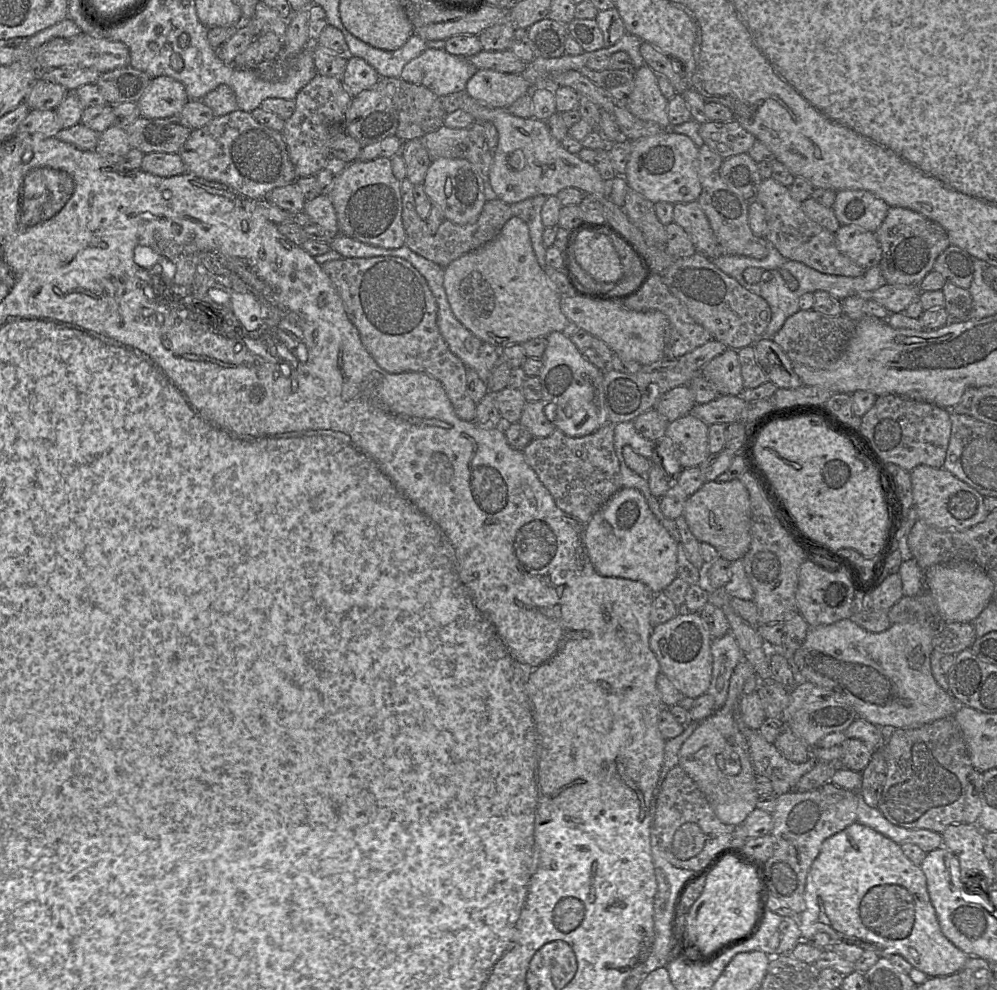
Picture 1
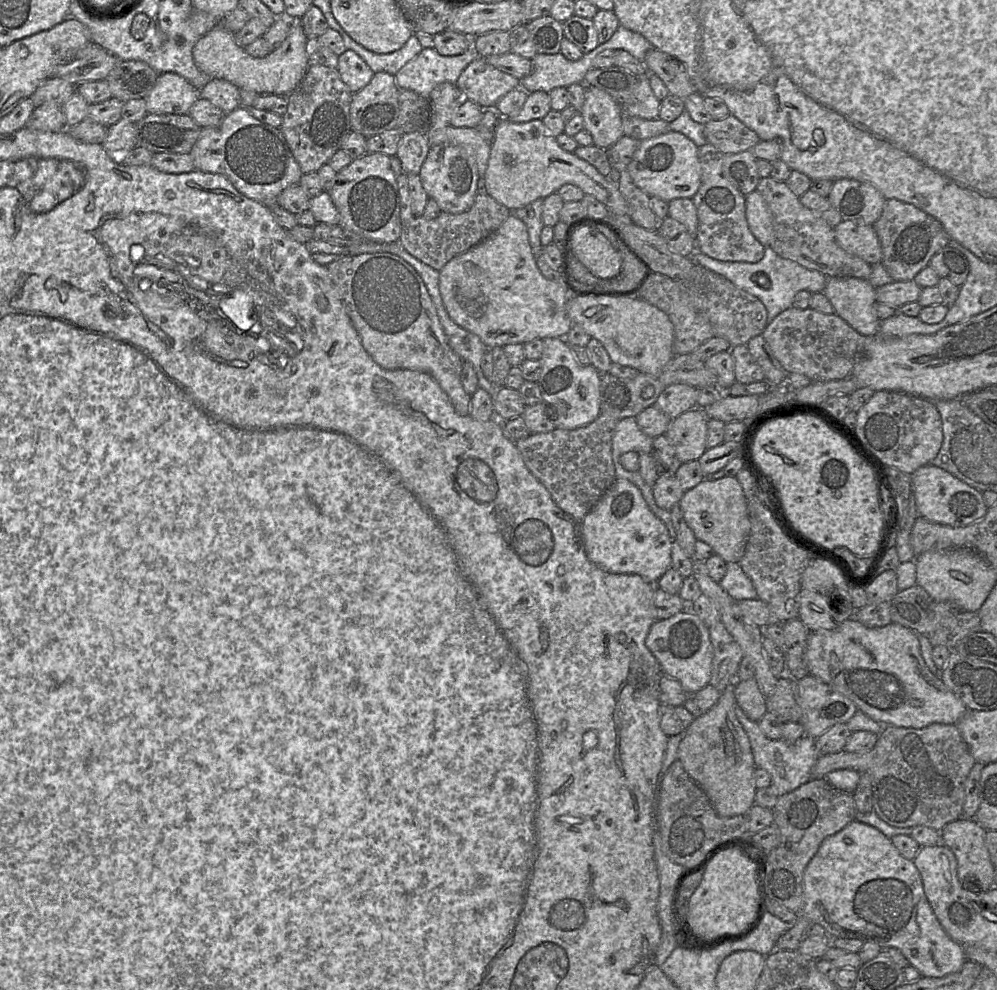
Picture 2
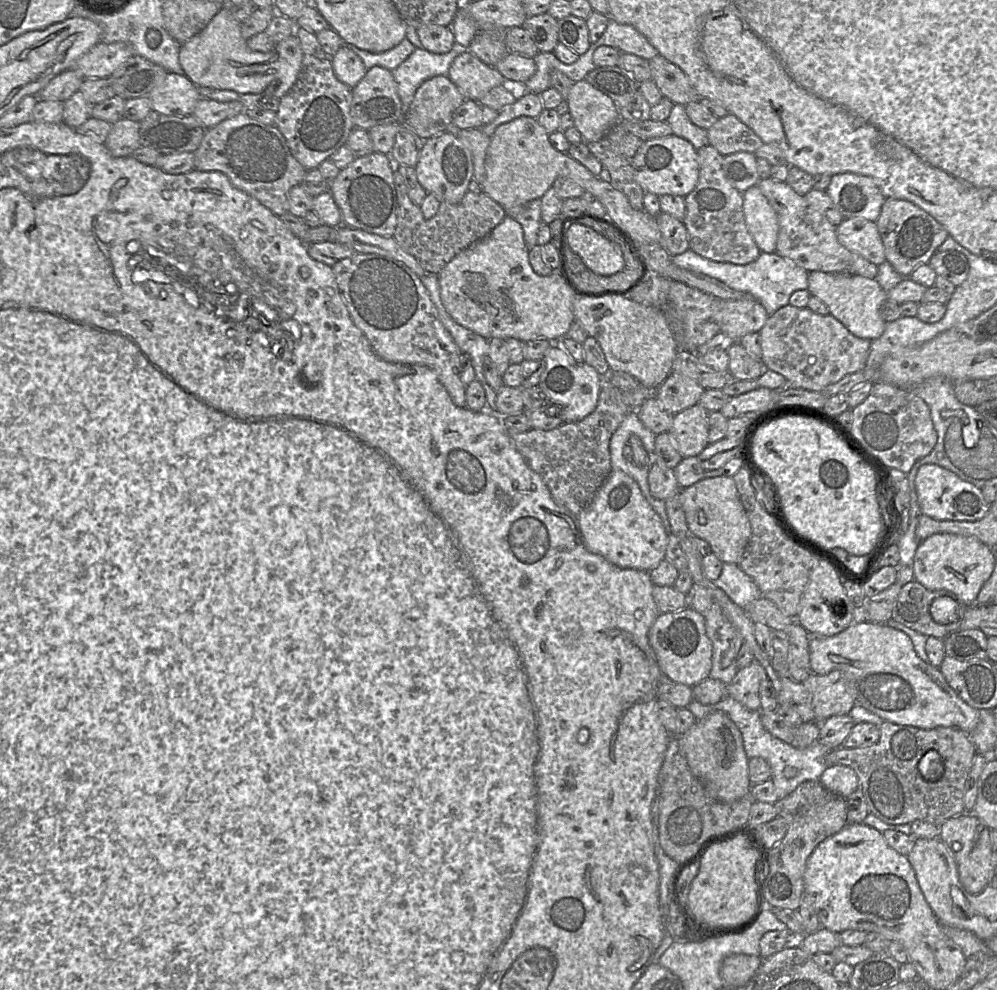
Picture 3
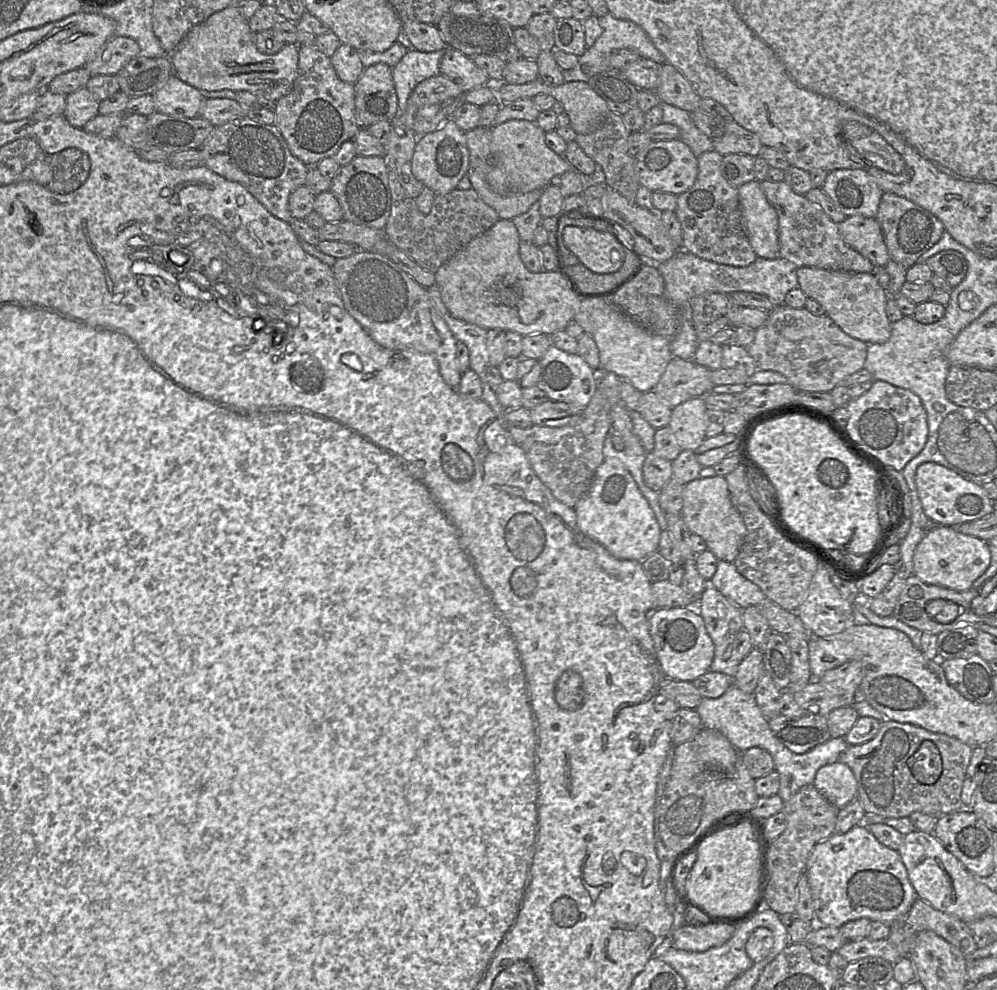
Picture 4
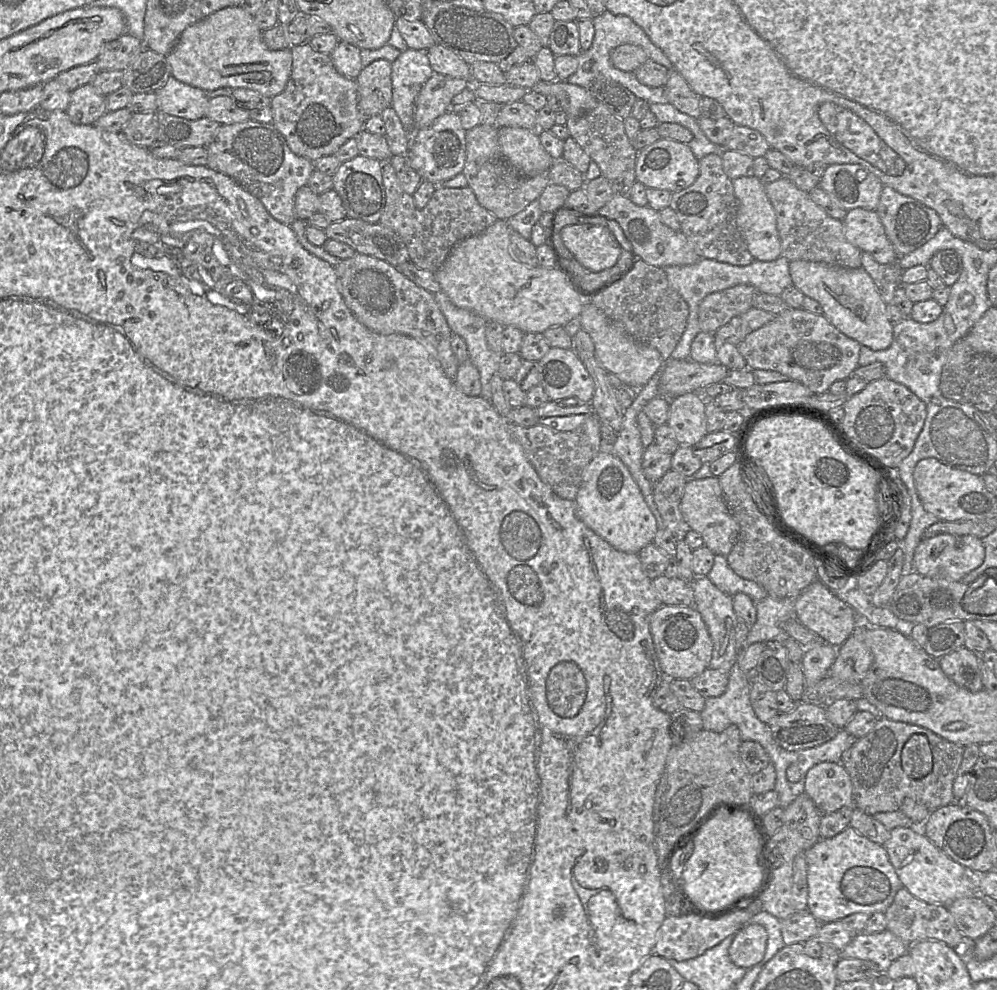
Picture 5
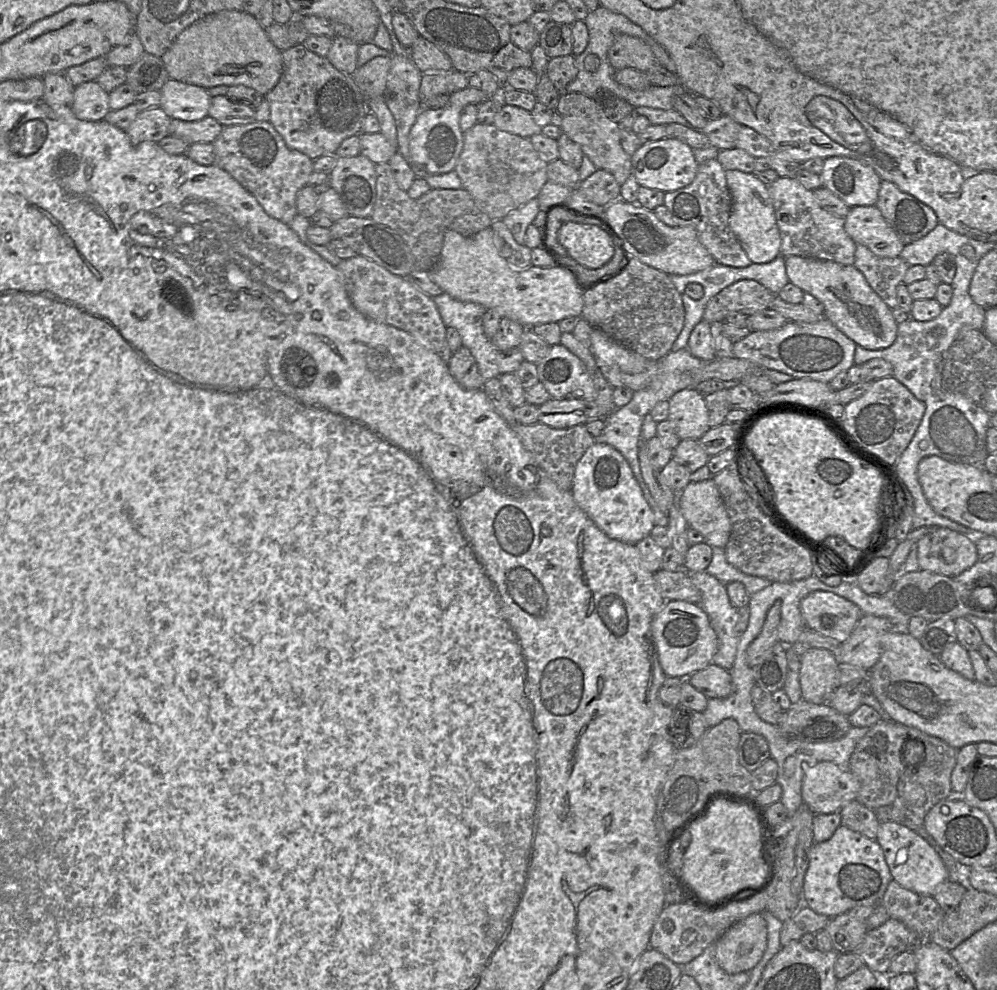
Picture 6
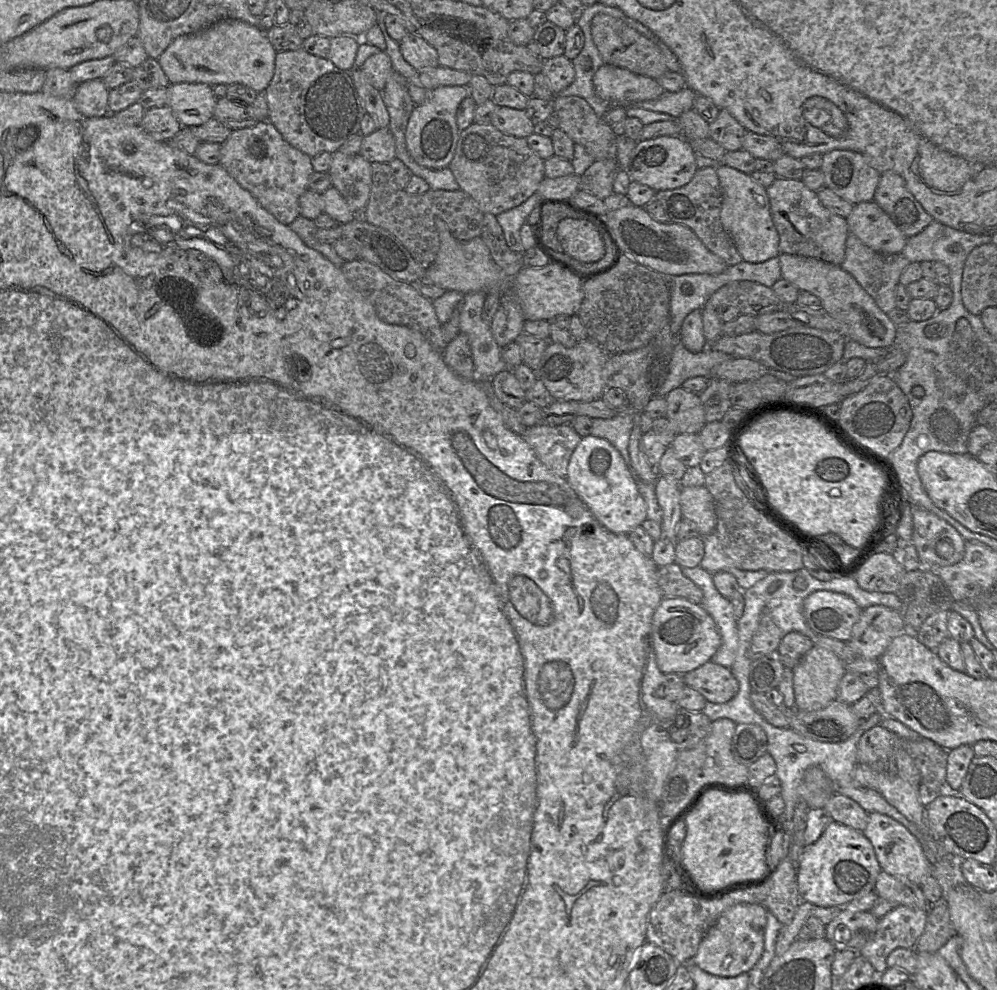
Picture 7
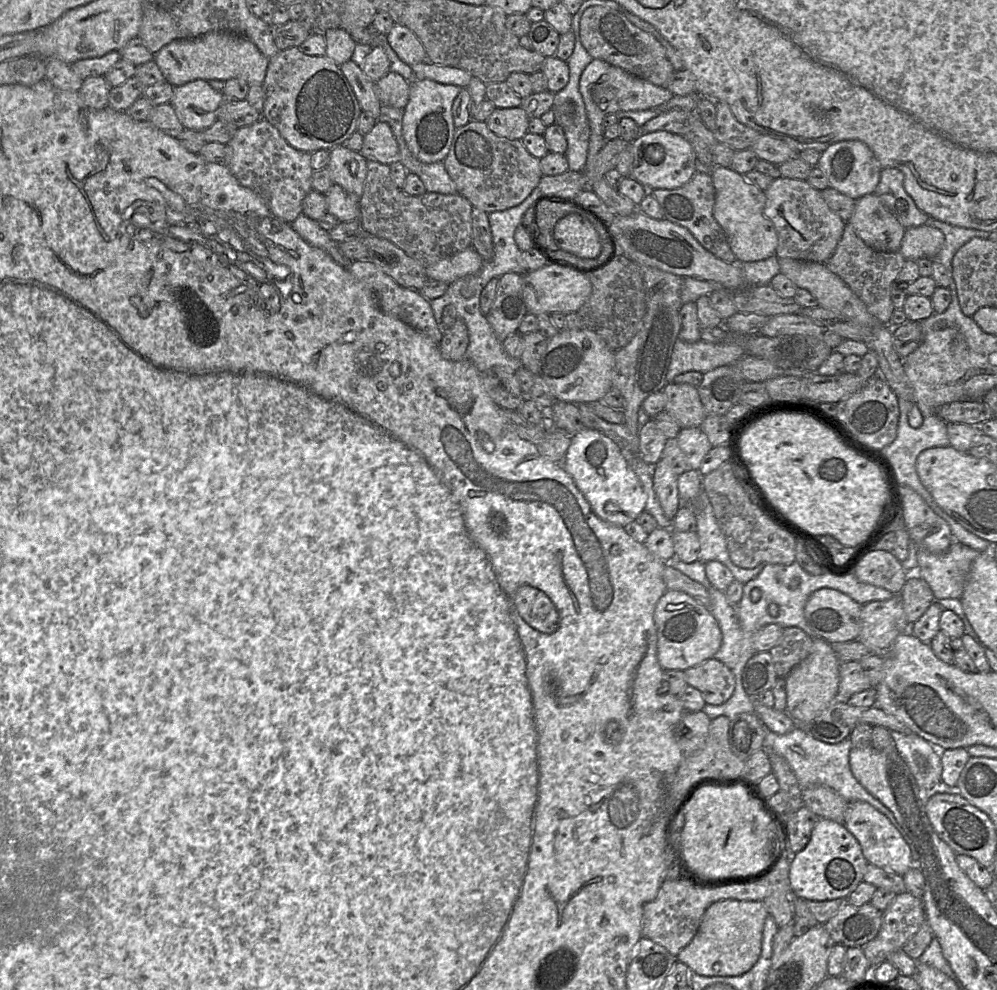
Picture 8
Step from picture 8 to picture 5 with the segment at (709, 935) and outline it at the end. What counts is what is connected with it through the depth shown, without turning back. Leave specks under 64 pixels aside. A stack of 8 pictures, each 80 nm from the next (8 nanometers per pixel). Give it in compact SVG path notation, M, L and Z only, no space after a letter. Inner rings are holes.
M748 923L735 934L729 957L736 966L749 970L763 959L767 941L767 931L763 926Z

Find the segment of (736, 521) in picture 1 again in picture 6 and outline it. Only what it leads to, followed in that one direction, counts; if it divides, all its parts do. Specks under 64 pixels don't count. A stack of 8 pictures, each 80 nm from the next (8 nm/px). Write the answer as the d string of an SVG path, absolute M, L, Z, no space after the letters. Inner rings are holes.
M713 479L689 482L677 495L687 526L700 532L711 547L725 549L731 535L731 522Z

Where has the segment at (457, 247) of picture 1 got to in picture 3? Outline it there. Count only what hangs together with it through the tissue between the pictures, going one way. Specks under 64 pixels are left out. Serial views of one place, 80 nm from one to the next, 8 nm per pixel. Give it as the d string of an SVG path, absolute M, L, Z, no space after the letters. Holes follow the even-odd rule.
M396 169L393 181L397 198L397 225L393 239L428 274L438 274L457 254L486 237L506 217L501 205L483 192L467 191L460 202L440 202L435 216L425 219L420 207L409 198L403 177Z

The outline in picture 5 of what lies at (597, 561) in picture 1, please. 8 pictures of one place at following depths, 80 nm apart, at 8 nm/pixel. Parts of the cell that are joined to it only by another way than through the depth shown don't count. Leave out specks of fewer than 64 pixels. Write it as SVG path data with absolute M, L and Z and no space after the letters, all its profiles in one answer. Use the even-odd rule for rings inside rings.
M600 451L586 466L574 503L579 519L617 550L638 554L657 533L657 521L637 483L625 464L611 454Z

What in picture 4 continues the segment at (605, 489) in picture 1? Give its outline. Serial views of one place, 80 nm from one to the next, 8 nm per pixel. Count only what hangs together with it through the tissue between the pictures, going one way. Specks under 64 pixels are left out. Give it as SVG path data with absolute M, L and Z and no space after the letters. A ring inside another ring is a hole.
M601 372L597 388L588 406L581 412L580 420L564 427L532 425L518 428L505 423L504 428L514 442L524 451L531 468L552 492L554 497L570 507L575 507L589 491L596 469L604 461L603 443L611 427L611 407L622 401L619 393L621 379L612 372Z

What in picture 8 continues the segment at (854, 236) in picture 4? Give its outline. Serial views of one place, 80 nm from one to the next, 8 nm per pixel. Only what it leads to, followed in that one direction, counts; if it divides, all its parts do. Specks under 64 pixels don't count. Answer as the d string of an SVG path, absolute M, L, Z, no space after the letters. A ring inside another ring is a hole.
M867 194L857 199L853 214L847 222L872 249L881 252L899 251L906 228L876 194Z

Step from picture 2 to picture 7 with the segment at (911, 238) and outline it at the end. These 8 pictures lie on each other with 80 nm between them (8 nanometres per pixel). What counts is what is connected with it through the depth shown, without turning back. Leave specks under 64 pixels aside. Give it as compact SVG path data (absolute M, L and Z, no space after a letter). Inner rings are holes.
M895 172L881 174L873 200L908 238L923 231L934 220Z

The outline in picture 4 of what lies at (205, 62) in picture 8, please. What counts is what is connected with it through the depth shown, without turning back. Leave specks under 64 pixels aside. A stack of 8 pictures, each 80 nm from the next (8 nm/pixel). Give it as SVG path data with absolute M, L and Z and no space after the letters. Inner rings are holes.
M236 6L218 11L194 26L168 55L172 65L172 74L200 91L248 91L277 101L291 90L297 77L299 46L286 44L276 54L263 54L255 45L254 34L249 27L248 20L242 16Z

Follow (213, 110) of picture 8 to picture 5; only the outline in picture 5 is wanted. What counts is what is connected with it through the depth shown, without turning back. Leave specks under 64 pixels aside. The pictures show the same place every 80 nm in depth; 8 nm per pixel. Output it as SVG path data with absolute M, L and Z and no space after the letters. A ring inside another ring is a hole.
M172 75L158 91L157 113L199 120L205 117L209 98L202 89L184 84Z

